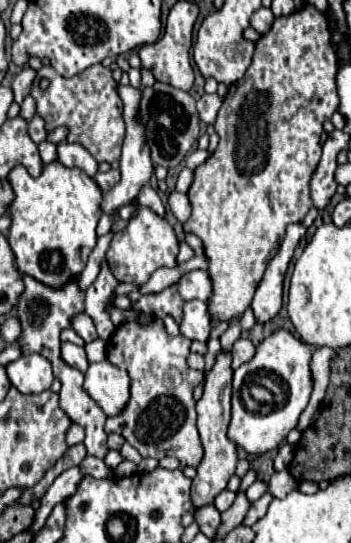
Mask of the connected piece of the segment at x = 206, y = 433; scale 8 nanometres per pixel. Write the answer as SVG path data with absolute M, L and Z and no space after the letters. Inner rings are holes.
M220 350L216 354L216 362L214 362L212 370L204 376L204 394L196 402L198 430L200 430L200 438L202 438L202 446L204 446L204 458L198 466L196 478L192 480L192 504L196 508L212 504L216 494L220 494L226 488L230 476L236 470L236 462L238 462L236 446L234 446L234 442L230 442L226 438L226 426L230 424L230 388L232 388L230 354Z

